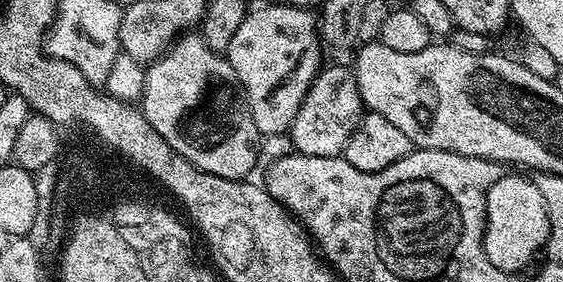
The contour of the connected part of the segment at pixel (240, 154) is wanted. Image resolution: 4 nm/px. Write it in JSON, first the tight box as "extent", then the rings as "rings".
{"extent":[140,35,260,181],"rings":[[[182,35],[157,61],[149,62],[144,70],[140,108],[144,119],[152,123],[152,131],[156,131],[156,135],[160,135],[174,153],[179,153],[200,171],[233,181],[249,178],[254,164],[260,161],[260,134],[246,104],[242,84],[225,56],[213,53],[200,35]]]}

